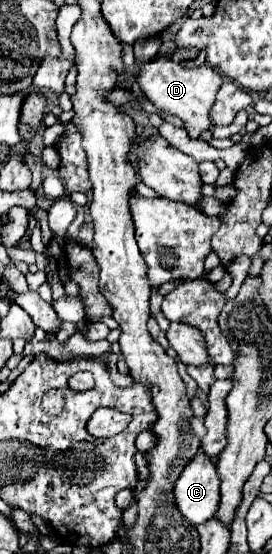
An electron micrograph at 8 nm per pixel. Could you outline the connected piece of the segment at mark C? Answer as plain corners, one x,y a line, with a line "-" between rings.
198,451
198,455
184,467
174,487
176,505
180,513
192,523
200,525
214,517
220,499
220,479
214,461

